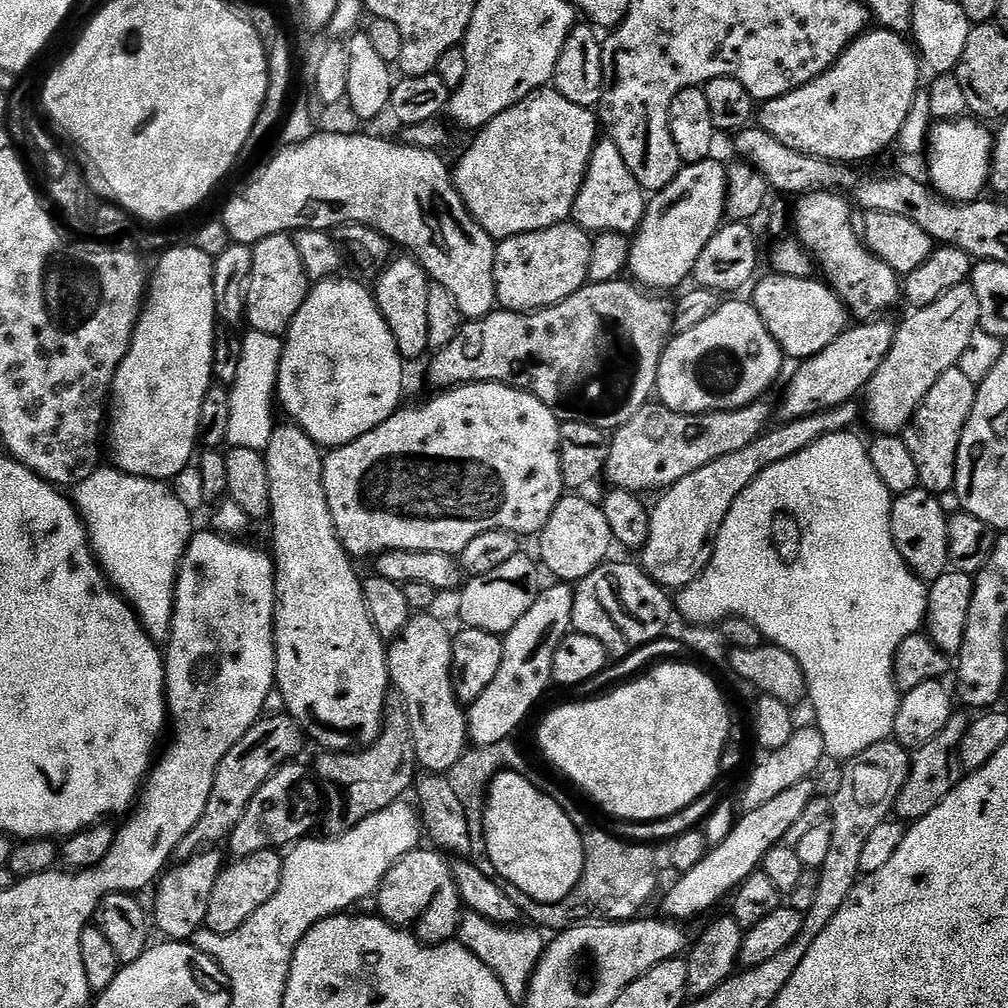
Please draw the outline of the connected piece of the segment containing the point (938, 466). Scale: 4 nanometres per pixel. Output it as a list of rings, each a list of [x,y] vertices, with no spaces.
[[[960,367],[946,370],[946,374],[930,386],[930,394],[922,398],[912,421],[902,433],[906,446],[910,446],[910,455],[918,465],[920,487],[935,496],[955,489],[958,446],[962,442],[966,422],[974,410],[977,387],[977,384],[970,382],[970,378],[966,378],[966,374],[962,374]]]

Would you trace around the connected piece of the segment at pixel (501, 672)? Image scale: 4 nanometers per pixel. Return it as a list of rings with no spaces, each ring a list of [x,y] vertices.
[[[552,582],[552,585],[541,591],[540,597],[518,618],[516,625],[503,637],[504,653],[502,654],[502,666],[498,670],[498,678],[486,686],[482,698],[478,698],[467,709],[468,739],[475,747],[494,746],[494,742],[502,742],[509,739],[512,731],[527,718],[532,712],[532,707],[539,702],[547,690],[548,684],[553,683],[552,671],[554,670],[554,650],[566,638],[572,628],[572,611],[574,610],[574,588],[568,582]]]

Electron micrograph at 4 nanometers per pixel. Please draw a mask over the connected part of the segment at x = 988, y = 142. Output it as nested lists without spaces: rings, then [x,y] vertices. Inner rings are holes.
[[[972,118],[942,120],[931,126],[926,147],[927,179],[935,191],[953,204],[969,204],[972,200],[981,199],[983,192],[980,191],[989,187],[994,136],[983,127],[987,128]]]

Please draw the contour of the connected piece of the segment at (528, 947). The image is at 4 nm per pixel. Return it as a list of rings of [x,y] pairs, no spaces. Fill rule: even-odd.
[[[468,910],[460,917],[458,940],[478,959],[486,962],[490,970],[494,970],[498,982],[502,982],[502,990],[506,990],[513,1002],[523,1001],[524,995],[528,993],[530,978],[546,947],[546,936],[543,931],[532,926],[495,924]]]

